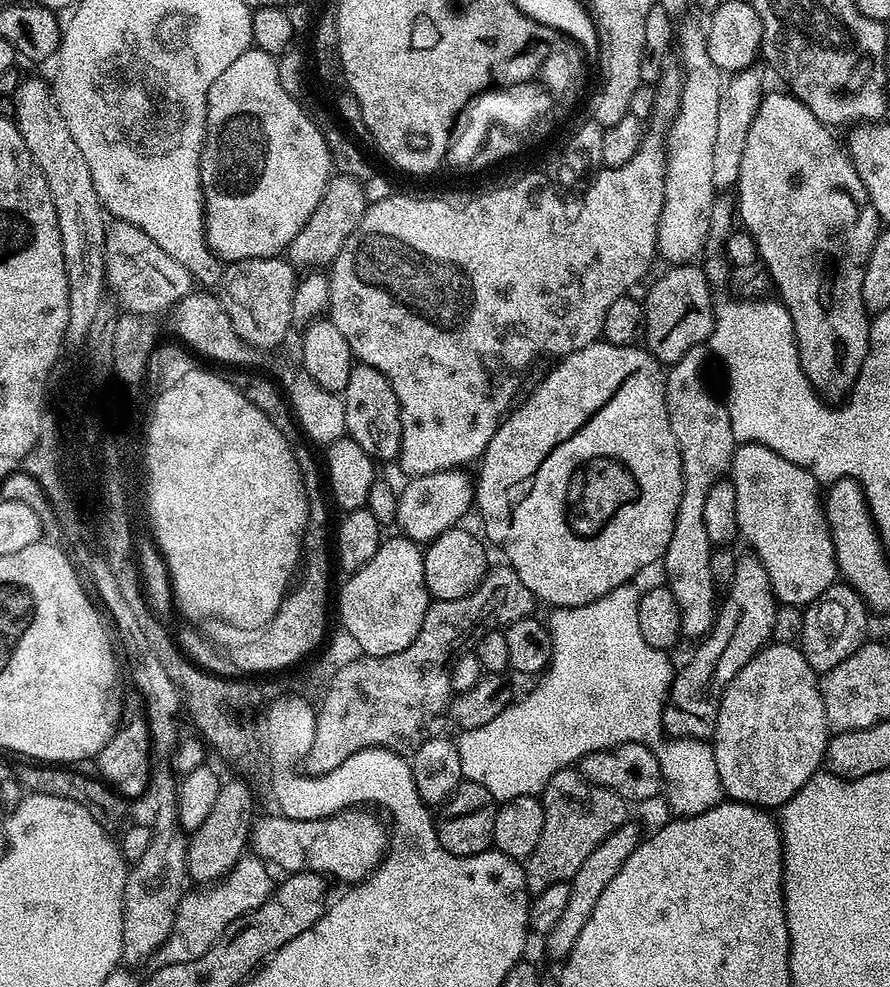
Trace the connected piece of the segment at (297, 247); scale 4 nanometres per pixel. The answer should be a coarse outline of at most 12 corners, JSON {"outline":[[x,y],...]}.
{"outline":[[333,175],[286,249],[297,269],[338,258],[368,205],[363,183]]}

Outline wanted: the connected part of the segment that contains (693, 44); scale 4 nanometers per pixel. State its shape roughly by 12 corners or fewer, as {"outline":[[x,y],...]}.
{"outline":[[678,28],[684,73],[664,136],[656,251],[691,263],[712,228],[718,102],[706,32]]}

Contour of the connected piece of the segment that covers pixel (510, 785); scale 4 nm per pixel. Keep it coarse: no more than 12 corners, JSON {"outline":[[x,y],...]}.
{"outline":[[629,582],[552,608],[552,663],[455,745],[497,802],[655,746],[668,804],[725,799],[711,743],[662,737],[674,675]]}

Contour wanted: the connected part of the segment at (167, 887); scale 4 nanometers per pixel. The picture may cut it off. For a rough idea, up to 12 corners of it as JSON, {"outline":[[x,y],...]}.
{"outline":[[153,767],[149,849],[123,892],[123,961],[150,960],[188,883],[178,778]]}

